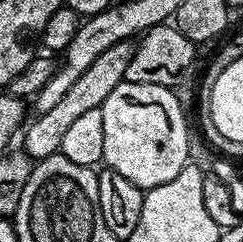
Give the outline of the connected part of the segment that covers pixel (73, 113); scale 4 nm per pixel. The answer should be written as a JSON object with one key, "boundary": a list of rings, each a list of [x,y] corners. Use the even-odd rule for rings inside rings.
{"boundary":[[[125,40],[104,50],[104,53],[100,54],[99,58],[96,58],[96,61],[84,70],[83,74],[80,74],[75,85],[64,94],[64,98],[60,98],[59,104],[55,105],[55,108],[39,113],[34,118],[36,120],[30,126],[27,125],[25,129],[27,132],[26,134],[24,132],[22,136],[22,139],[24,138],[22,148],[31,159],[39,161],[44,157],[57,155],[62,149],[65,131],[72,126],[72,123],[76,122],[85,111],[101,107],[103,102],[107,100],[108,94],[118,84],[123,83],[128,65],[132,60],[132,54],[135,53],[134,45],[132,40]]]}

